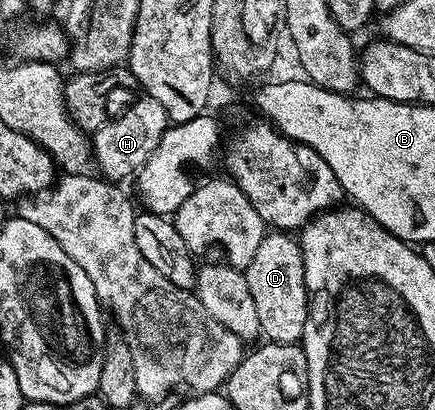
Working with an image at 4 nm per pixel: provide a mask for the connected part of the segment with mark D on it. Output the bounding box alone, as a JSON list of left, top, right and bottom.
[244,232,311,345]

